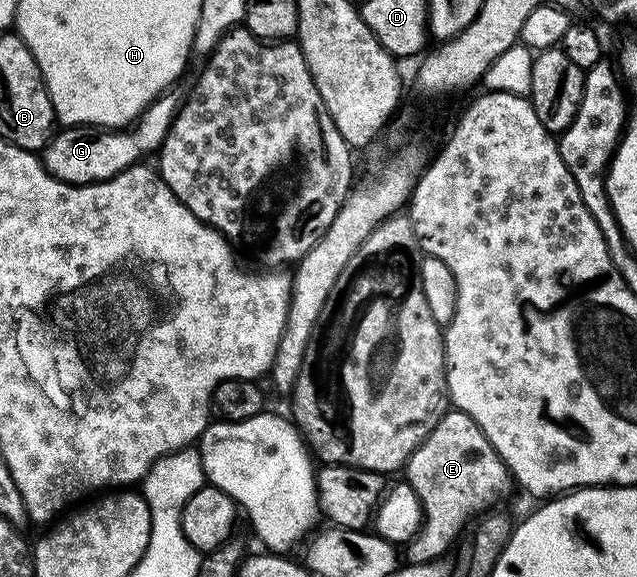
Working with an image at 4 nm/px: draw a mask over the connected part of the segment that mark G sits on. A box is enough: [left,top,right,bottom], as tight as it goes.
[40,89,180,187]

